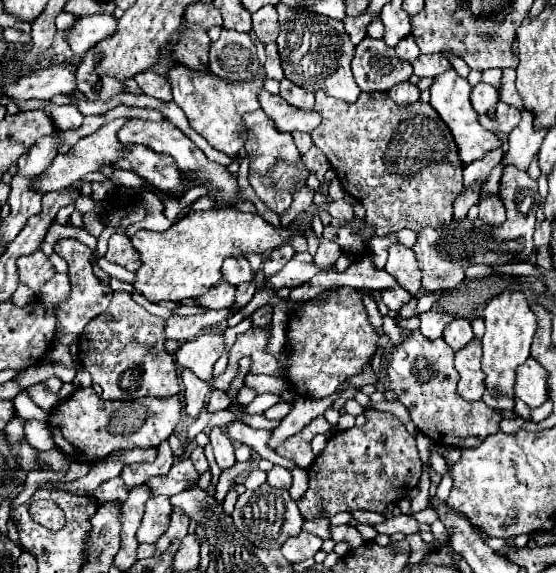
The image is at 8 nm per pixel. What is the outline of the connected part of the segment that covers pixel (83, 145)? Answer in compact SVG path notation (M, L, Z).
M112 120L112 122L108 122L106 126L102 126L98 132L80 138L78 144L74 144L74 146L70 148L70 152L58 154L58 156L54 158L52 166L48 166L40 176L34 178L34 182L32 182L34 192L48 194L48 192L54 192L54 190L64 190L64 188L72 186L76 180L82 180L84 174L96 172L96 170L100 170L102 166L110 166L112 162L116 162L116 158L120 158L120 154L124 154L124 146L122 146L122 142L116 138L116 130L120 130L120 124L124 124L124 122L126 122L126 120Z

